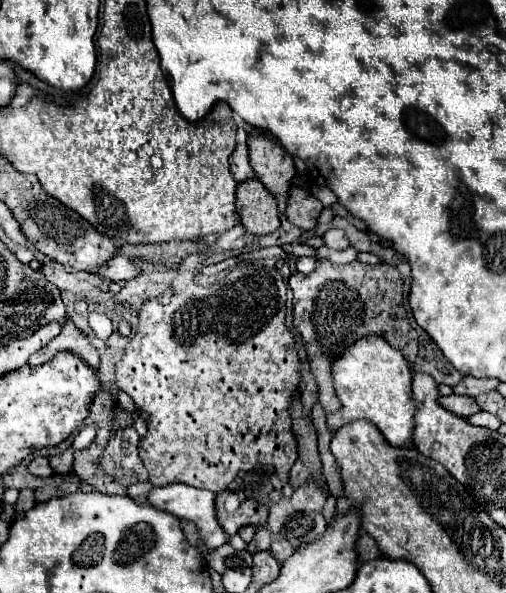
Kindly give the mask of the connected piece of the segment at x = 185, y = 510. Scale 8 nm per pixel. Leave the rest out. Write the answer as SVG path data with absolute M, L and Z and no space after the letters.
M170 484L162 488L154 488L148 494L152 506L174 514L176 518L184 518L194 522L200 528L200 536L204 540L206 550L214 550L228 542L228 534L218 522L216 516L216 494L210 490L200 490L184 484Z

